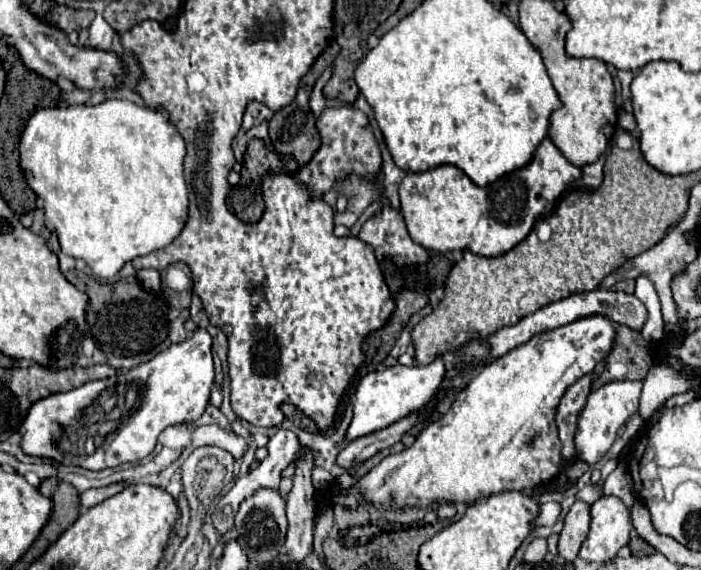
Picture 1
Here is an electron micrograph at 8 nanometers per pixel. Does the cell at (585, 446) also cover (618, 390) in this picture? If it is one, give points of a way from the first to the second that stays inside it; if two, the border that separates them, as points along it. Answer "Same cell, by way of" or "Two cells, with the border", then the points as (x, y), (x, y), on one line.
Same cell, by way of (587, 446), (602, 425), (613, 418)

